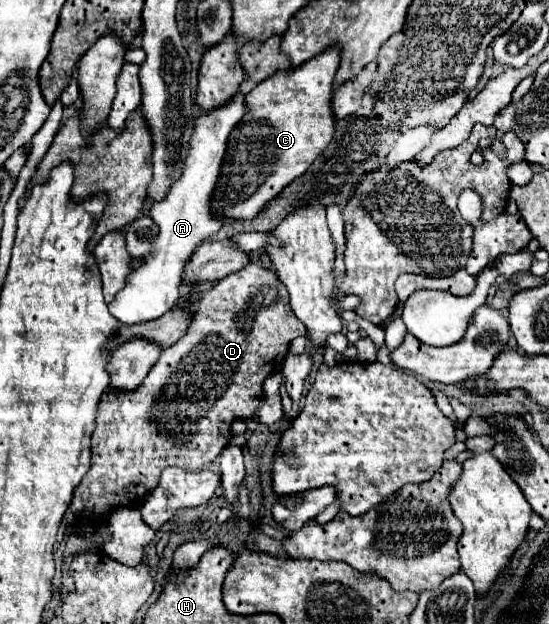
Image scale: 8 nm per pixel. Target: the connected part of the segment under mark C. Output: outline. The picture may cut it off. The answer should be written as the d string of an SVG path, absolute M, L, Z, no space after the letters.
M324 50L320 58L304 62L300 70L282 70L248 92L248 112L236 124L228 140L228 150L214 192L212 210L222 218L254 218L264 204L282 192L294 178L302 176L318 154L330 144L336 118L332 114L332 94L340 50Z

